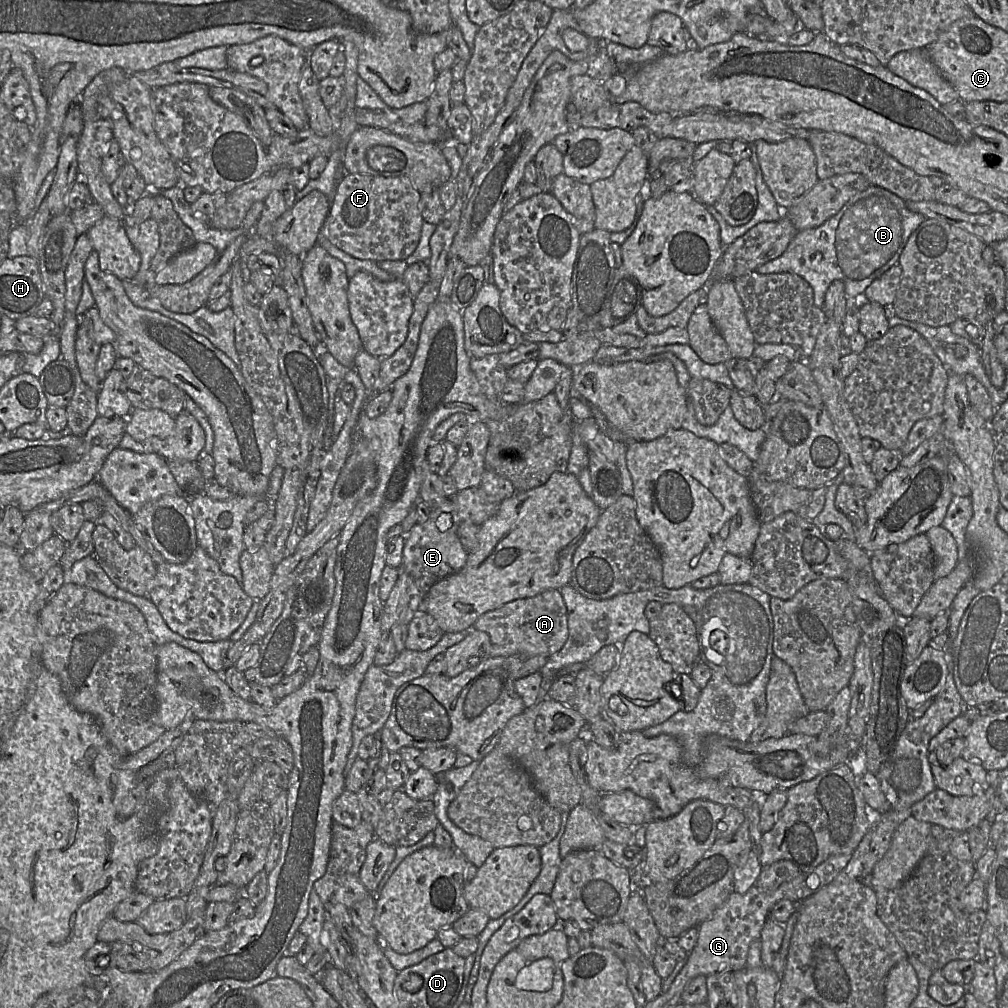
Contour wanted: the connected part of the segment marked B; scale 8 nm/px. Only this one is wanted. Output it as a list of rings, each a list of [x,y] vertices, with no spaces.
[[[875,185],[857,193],[840,211],[816,228],[798,232],[785,251],[777,258],[759,266],[760,274],[794,273],[802,277],[813,288],[814,304],[823,308],[825,295],[835,280],[844,283],[845,294],[849,301],[860,301],[866,288],[892,266],[899,263],[900,256],[912,233],[927,220],[924,215],[910,211],[906,201],[892,192]]]

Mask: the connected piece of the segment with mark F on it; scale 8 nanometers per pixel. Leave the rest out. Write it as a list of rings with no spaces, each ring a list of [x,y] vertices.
[[[346,173],[339,181],[322,234],[336,247],[358,259],[379,261],[402,260],[417,248],[423,218],[419,210],[420,192],[407,177],[384,177]]]

